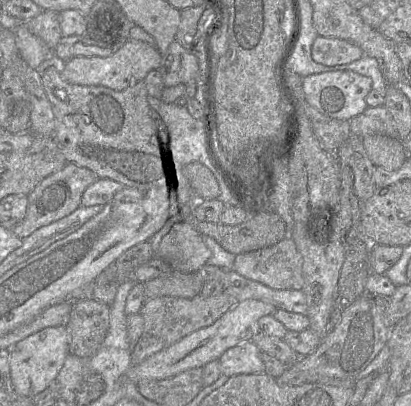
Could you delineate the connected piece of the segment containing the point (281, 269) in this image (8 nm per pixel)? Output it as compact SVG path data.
M290 236L270 247L236 255L233 265L245 278L278 290L301 290L302 268L302 256Z

